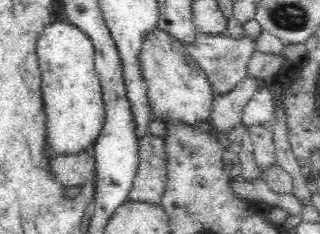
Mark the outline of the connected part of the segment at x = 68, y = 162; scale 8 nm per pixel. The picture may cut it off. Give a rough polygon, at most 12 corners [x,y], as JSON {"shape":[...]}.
{"shape":[[54,153],[51,173],[65,188],[94,175],[93,153]]}

